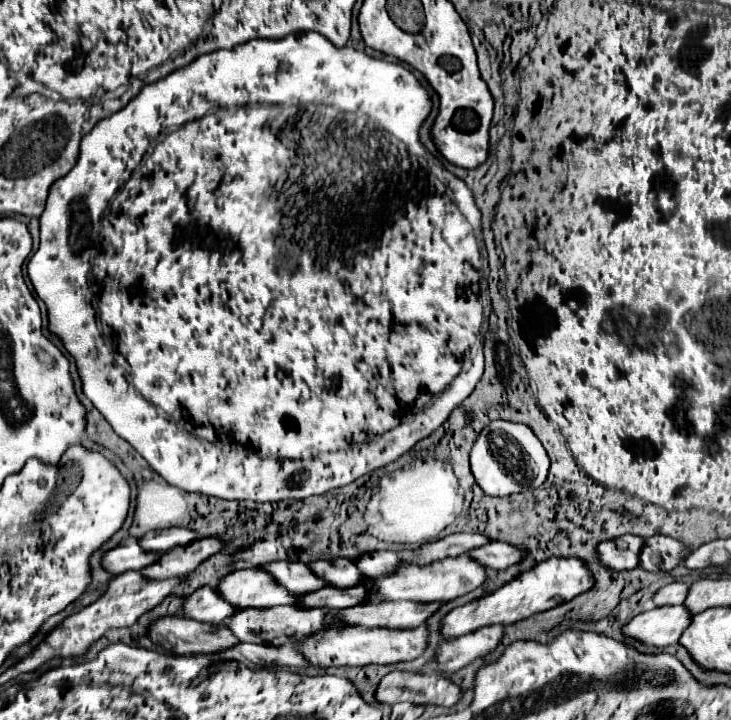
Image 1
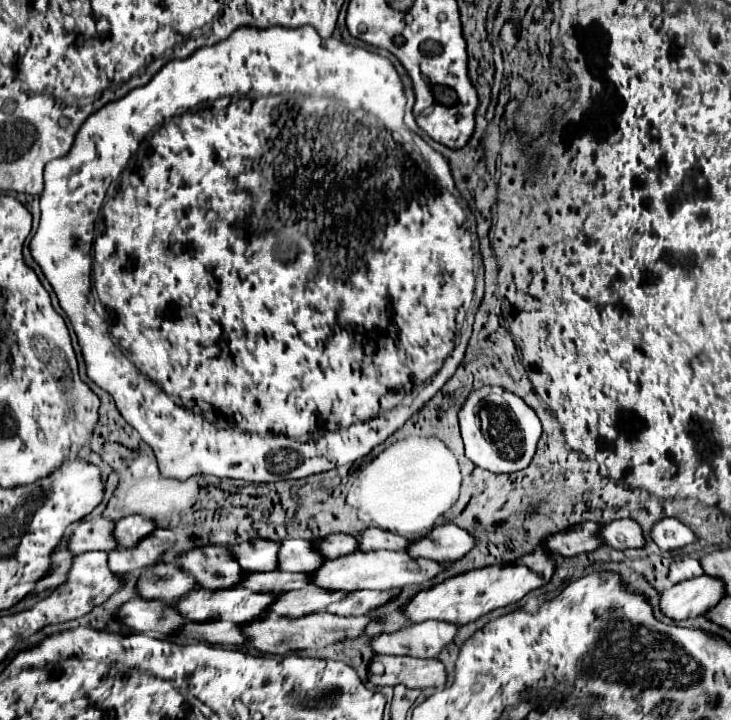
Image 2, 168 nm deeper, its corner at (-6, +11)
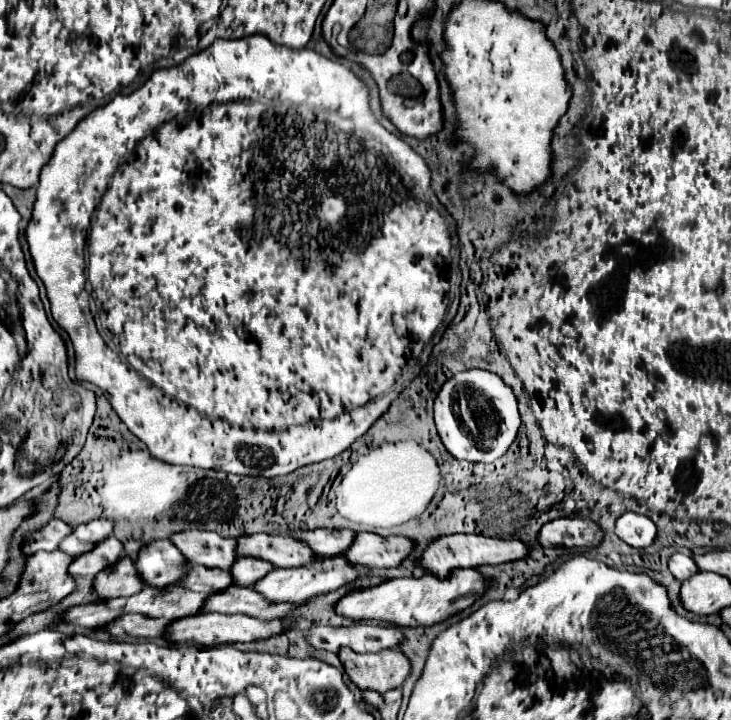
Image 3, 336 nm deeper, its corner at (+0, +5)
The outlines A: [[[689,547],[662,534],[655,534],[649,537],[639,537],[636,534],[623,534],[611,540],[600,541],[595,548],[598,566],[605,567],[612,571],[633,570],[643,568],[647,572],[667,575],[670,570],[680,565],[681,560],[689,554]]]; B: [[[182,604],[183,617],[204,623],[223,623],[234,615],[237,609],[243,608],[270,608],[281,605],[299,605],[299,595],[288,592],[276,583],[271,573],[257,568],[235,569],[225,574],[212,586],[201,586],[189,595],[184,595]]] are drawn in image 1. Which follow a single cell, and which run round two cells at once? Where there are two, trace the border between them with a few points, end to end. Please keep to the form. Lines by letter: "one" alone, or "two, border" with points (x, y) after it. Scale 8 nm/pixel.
A: two, border (644, 537), (643, 544), (638, 553), (639, 566)
B: two, border (215, 586), (215, 589), (237, 608)

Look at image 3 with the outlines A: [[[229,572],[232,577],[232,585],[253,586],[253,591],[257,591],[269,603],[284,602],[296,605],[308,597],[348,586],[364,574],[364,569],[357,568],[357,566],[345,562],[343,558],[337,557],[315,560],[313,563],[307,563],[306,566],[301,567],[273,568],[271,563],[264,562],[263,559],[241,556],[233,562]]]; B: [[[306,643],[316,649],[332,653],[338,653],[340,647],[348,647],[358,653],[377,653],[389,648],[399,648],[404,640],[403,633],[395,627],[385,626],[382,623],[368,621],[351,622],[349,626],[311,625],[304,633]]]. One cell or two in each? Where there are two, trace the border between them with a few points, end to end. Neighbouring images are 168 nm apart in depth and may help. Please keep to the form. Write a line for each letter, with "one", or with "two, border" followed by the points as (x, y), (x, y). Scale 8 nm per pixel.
A: two, border (272, 567), (258, 578), (253, 585)
B: one

